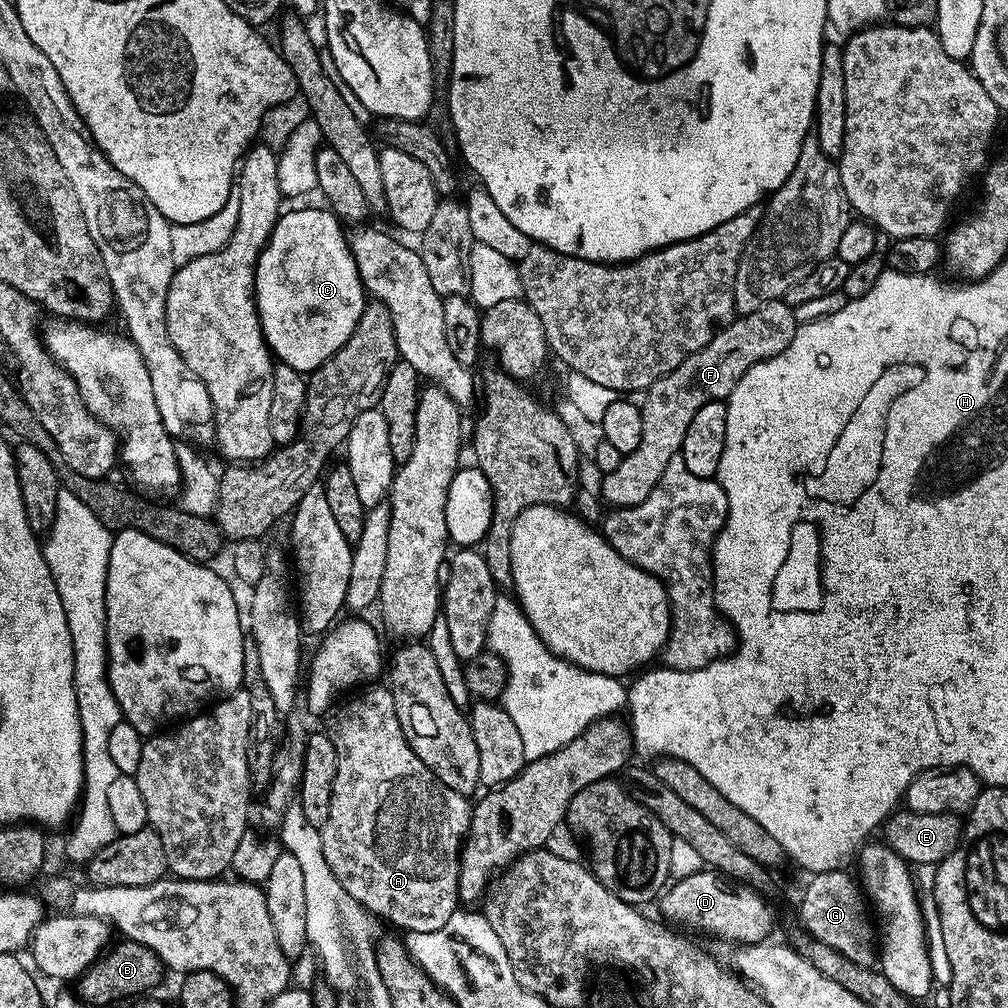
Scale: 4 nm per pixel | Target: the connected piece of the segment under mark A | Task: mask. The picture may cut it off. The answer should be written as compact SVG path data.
M383 687L372 688L335 709L336 721L330 735L337 754L337 774L329 817L319 827L323 853L346 893L367 911L393 922L404 932L432 932L442 927L460 906L460 849L468 835L472 808L469 797L450 790L414 754L398 722L392 689Z

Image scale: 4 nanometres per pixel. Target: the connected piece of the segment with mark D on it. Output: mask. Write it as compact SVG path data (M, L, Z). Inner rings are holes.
M715 870L682 876L675 883L663 893L662 901L665 914L678 923L701 928L720 940L733 940L736 946L762 944L771 937L768 935L772 932L772 908L764 901L767 900L765 893L751 884L741 884L733 876L725 876Z

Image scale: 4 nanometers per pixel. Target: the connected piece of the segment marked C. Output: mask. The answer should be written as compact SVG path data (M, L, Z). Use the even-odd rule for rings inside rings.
M322 206L322 208L296 208L293 212L285 211L278 218L278 222L266 242L266 246L260 252L260 256L256 260L256 313L260 316L260 329L264 334L264 340L268 344L268 350L279 363L290 366L294 370L305 374L311 374L315 372L316 369L321 368L321 366L348 341L350 334L354 334L354 330L358 326L358 322L364 313L364 305L366 303L364 283L360 280L358 266L356 265L354 254L352 253L352 245L346 232L344 236L343 227L345 228L345 225L342 223L341 219L324 206Z

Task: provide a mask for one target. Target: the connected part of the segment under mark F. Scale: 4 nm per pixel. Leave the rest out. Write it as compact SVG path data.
M783 299L771 300L750 314L737 315L702 350L690 354L670 374L655 380L647 389L648 397L642 408L642 442L638 442L638 450L618 462L618 470L603 473L600 492L603 503L612 508L629 508L642 502L658 486L658 478L662 478L662 470L666 470L670 458L679 453L694 414L711 400L727 401L750 366L774 358L790 346L797 327L794 309Z

